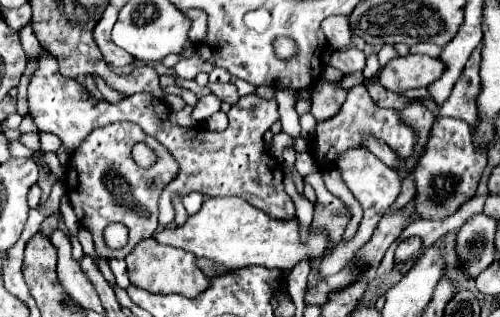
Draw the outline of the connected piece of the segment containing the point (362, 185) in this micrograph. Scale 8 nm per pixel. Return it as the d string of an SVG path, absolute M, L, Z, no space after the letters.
M359 146L359 148L349 148L339 160L335 160L335 168L339 170L345 186L351 190L351 194L359 200L361 208L363 208L363 220L359 224L357 234L347 240L347 242L339 242L339 246L333 248L333 252L329 252L323 262L319 264L319 276L331 276L335 272L339 272L353 256L355 252L373 236L379 220L383 218L383 214L389 210L389 206L395 202L395 198L399 196L401 190L401 178L397 176L397 172L393 168L387 168L377 156L373 156L371 152L367 152L367 148Z

